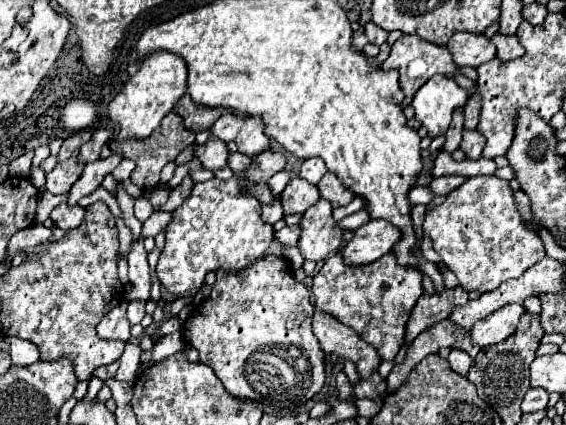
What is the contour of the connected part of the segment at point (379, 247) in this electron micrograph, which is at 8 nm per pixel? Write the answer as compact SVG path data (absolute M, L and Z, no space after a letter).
M370 220L356 228L354 238L342 248L342 260L346 266L364 266L376 262L392 250L398 242L400 230L386 220Z

